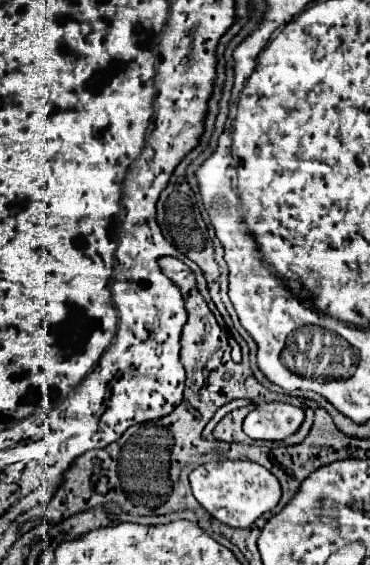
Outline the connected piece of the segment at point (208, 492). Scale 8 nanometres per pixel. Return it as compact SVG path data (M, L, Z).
M222 460L202 464L192 470L190 486L194 498L200 502L202 508L208 510L208 514L232 528L248 528L250 524L254 524L264 512L272 510L278 504L282 494L276 476L250 460Z

